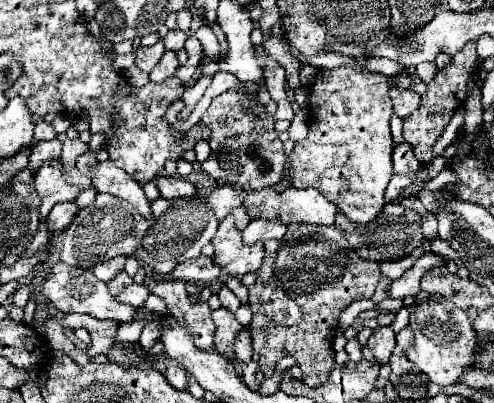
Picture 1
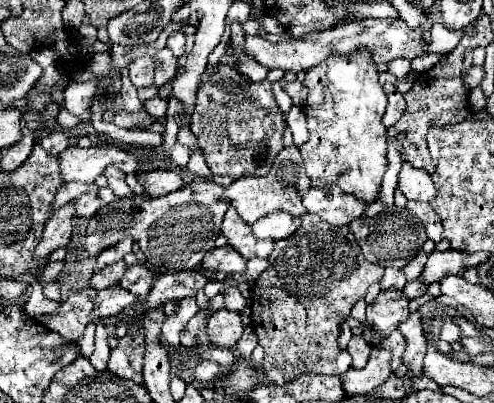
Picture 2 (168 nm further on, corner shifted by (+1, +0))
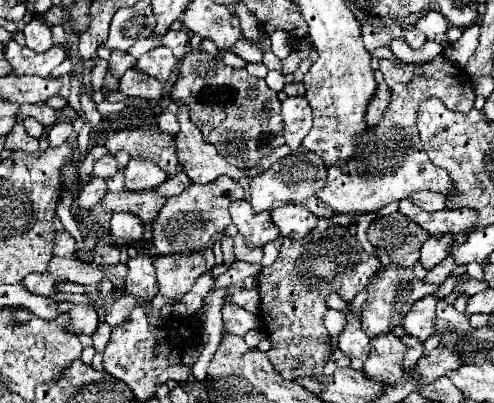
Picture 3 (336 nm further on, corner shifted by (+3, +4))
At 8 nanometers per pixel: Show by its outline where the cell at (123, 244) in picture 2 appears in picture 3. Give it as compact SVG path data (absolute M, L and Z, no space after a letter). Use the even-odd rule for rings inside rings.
M113 213L111 219L111 237L117 243L131 243L141 239L145 233L143 221L133 213Z

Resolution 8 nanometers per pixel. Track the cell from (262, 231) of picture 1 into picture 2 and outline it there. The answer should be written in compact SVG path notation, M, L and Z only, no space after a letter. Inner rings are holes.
M281 211L273 213L273 215L267 215L267 217L261 217L259 221L255 221L251 225L253 237L257 237L257 239L273 239L273 241L289 237L299 227L301 227L299 217L293 217L293 215L281 213Z

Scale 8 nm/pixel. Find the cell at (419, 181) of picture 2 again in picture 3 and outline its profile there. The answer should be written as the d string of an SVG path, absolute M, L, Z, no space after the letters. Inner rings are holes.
M419 191L419 193L413 193L411 195L411 201L415 205L419 205L423 211L443 211L445 209L445 197L439 195L439 193L433 193L433 191Z

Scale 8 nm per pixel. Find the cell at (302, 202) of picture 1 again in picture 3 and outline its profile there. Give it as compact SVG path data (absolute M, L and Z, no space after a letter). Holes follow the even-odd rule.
M443 55L429 63L397 63L395 59L381 59L381 73L391 91L391 101L385 117L357 137L357 147L347 163L337 167L337 175L327 177L327 185L317 193L335 213L371 213L387 203L411 197L417 191L435 191L445 197L453 195L453 181L445 169L433 165L421 145L417 133L417 107L429 97L438 97L444 105L457 112L469 112L476 94L469 75Z

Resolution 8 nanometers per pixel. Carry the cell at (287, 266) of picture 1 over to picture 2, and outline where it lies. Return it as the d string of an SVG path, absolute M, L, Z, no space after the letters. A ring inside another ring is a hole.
M303 215L299 233L275 241L275 249L269 257L269 267L259 275L253 285L253 303L251 319L253 331L259 339L259 345L265 349L263 375L271 385L287 385L299 379L301 375L321 373L321 375L339 375L337 371L337 335L339 325L349 317L349 311L355 301L363 299L369 285L377 283L383 277L383 267L367 261L349 231L349 227L331 227L315 215Z

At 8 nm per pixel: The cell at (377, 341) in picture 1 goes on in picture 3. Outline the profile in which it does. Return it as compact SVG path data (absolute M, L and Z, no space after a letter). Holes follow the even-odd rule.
M405 335L405 337L401 337L401 341L407 347L407 353L405 353L405 359L403 359L403 367L409 369L409 367L413 367L425 355L425 349L423 349L423 343L417 341L417 337Z

